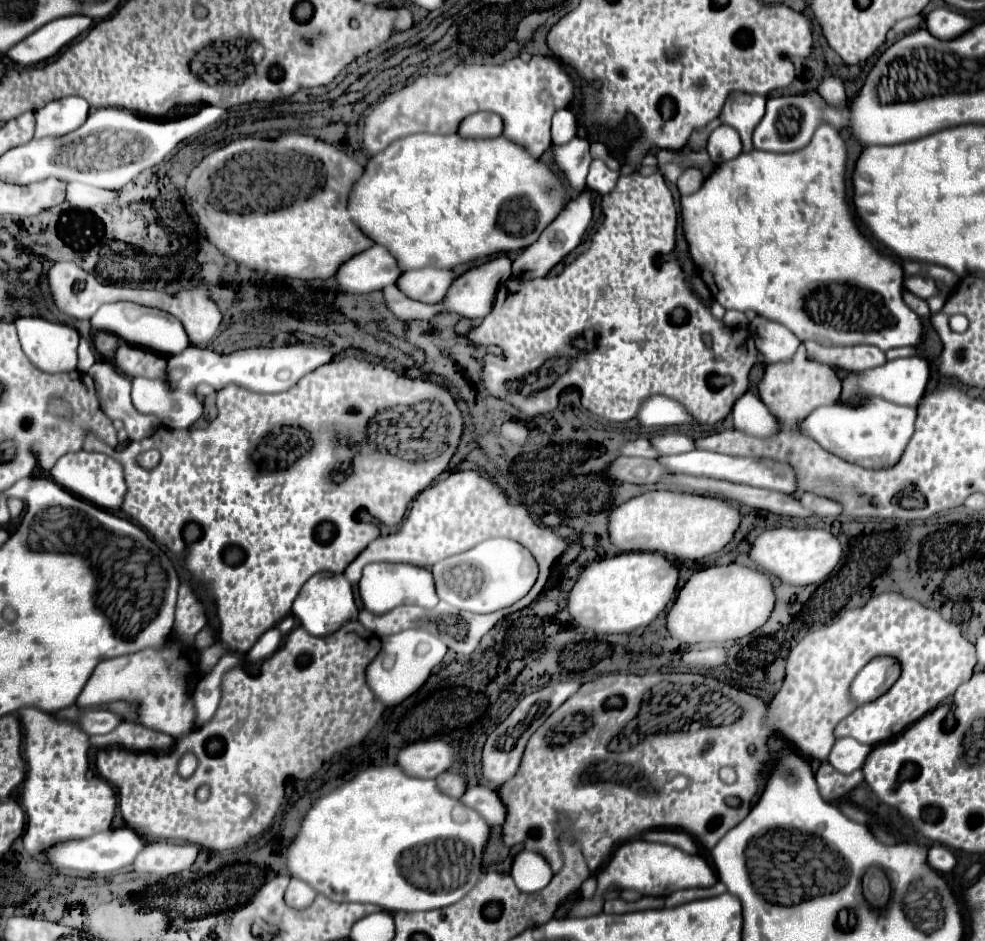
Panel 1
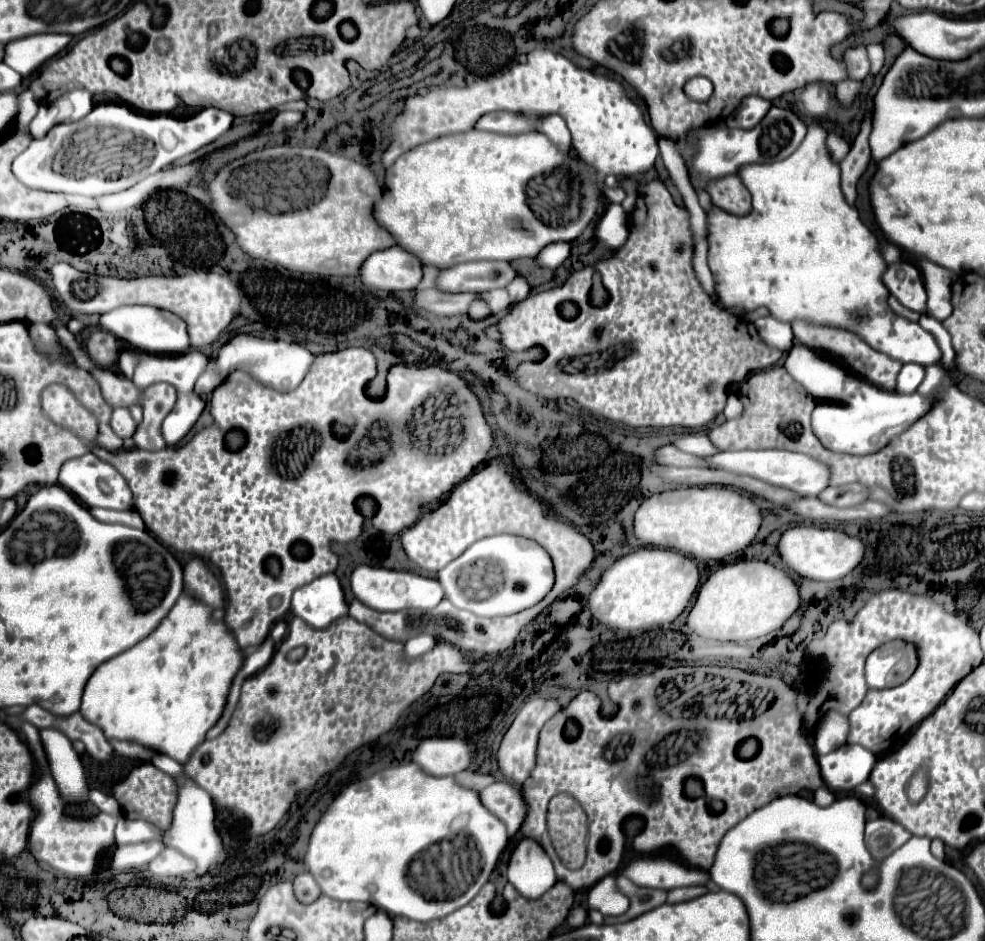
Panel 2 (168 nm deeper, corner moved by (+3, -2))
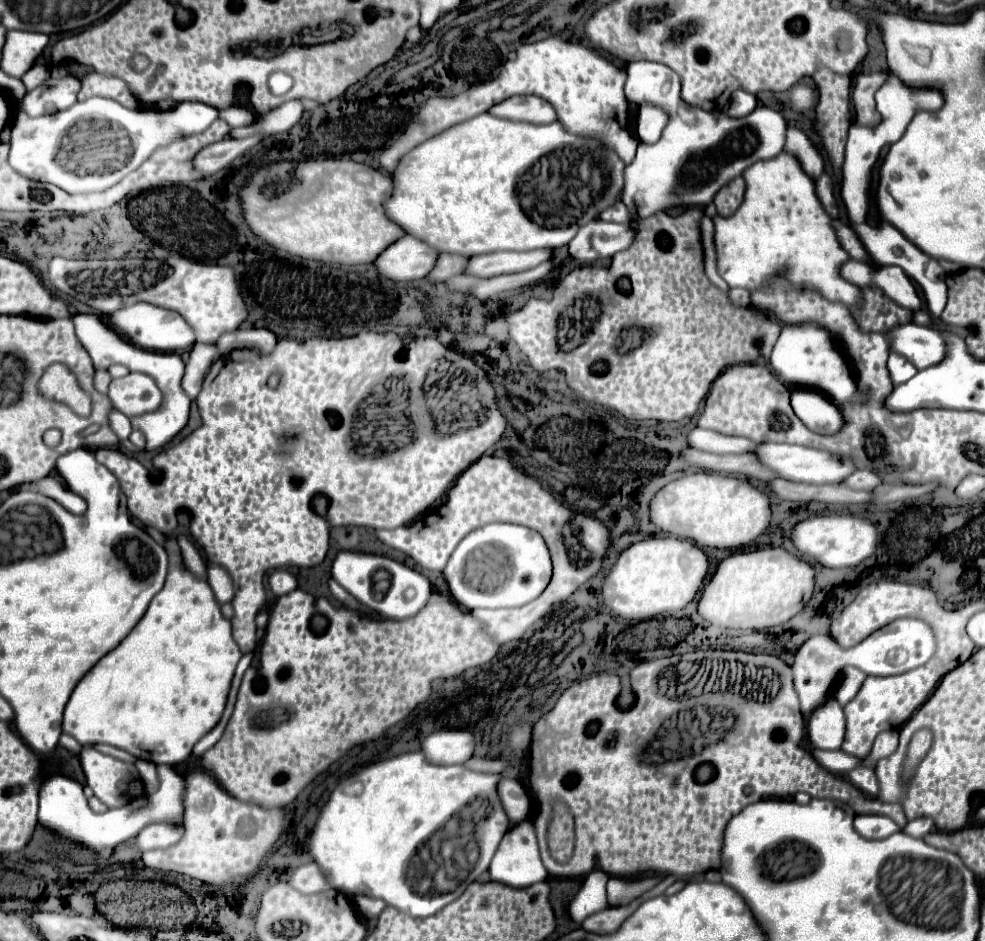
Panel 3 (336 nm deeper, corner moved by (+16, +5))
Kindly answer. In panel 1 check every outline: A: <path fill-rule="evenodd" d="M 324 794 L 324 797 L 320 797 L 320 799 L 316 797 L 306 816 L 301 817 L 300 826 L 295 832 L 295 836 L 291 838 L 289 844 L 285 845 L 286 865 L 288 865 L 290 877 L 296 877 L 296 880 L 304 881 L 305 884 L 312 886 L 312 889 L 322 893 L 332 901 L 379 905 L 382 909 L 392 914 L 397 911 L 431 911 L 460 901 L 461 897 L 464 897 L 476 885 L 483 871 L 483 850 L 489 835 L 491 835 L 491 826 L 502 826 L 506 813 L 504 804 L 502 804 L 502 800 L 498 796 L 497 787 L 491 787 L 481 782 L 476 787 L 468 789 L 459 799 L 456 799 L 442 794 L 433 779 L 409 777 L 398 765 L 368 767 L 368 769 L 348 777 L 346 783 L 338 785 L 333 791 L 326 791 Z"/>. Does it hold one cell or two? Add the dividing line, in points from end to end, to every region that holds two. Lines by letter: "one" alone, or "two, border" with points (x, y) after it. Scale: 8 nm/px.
A: two, border (458, 799), (469, 808), (473, 808), (491, 825)

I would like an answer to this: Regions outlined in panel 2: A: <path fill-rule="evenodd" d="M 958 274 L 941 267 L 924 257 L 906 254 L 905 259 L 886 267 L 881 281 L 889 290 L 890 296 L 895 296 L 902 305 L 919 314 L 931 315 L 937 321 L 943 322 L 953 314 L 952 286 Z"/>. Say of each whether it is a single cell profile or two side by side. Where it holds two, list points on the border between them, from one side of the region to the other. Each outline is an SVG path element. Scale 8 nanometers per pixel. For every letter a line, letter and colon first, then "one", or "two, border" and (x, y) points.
A: two, border (905, 259), (914, 264), (920, 273), (927, 297), (926, 313)

